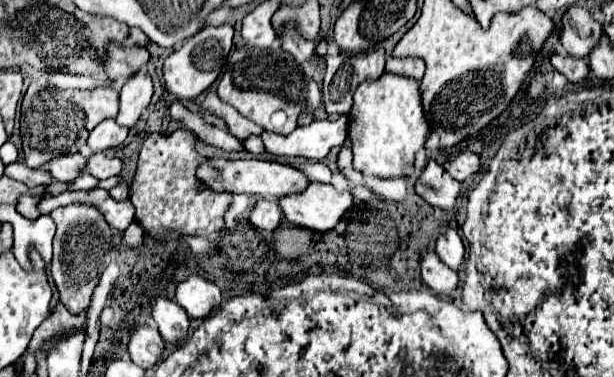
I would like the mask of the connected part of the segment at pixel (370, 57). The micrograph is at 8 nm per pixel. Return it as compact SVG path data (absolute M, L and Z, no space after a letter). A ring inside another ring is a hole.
M375 49L371 53L339 53L327 57L325 85L323 85L323 105L327 113L347 115L353 105L353 93L361 81L377 79L385 69L385 49Z

